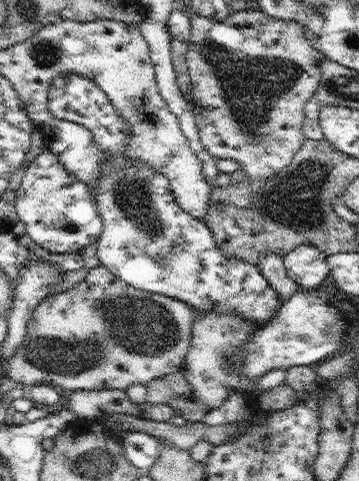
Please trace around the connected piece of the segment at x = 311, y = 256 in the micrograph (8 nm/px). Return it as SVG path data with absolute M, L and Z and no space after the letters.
M305 243L284 256L284 267L301 292L315 291L330 274L326 257L324 252Z

